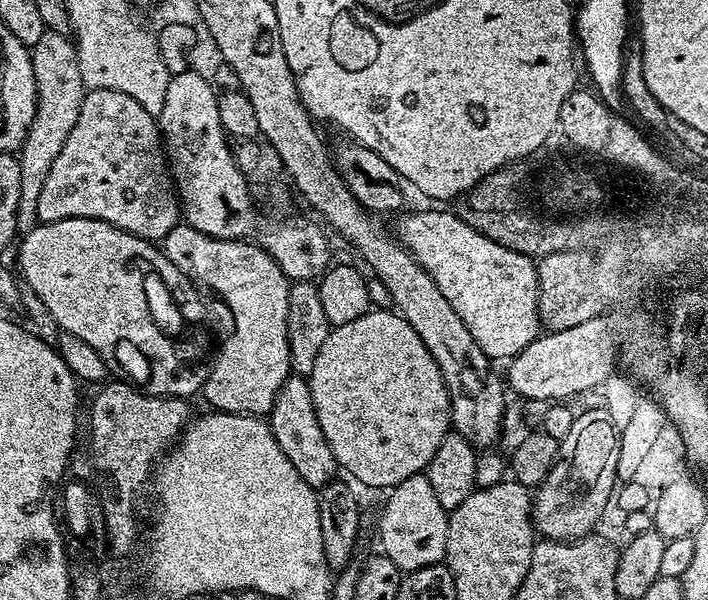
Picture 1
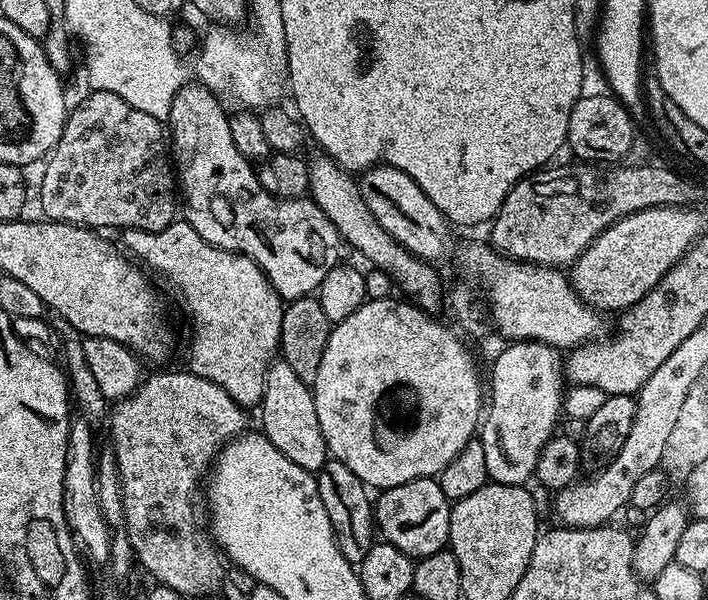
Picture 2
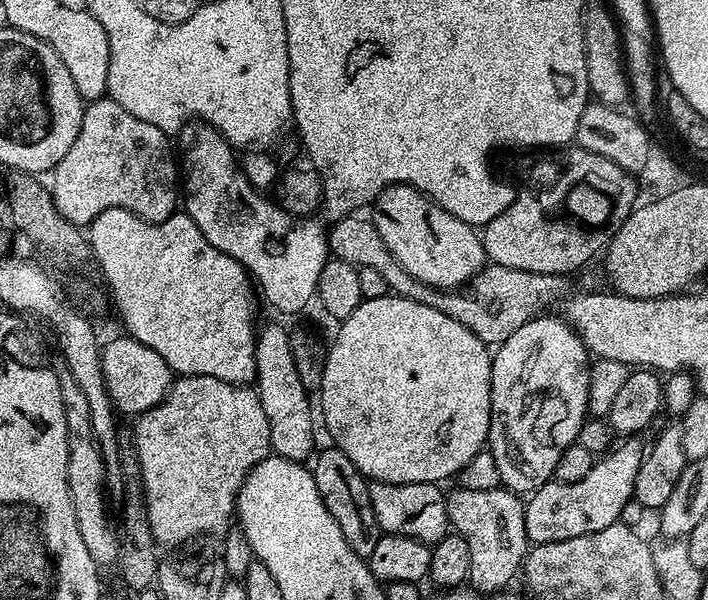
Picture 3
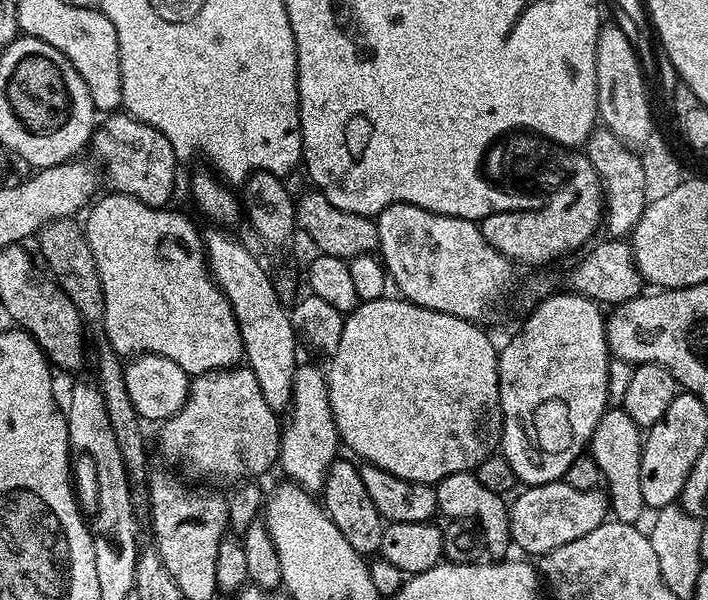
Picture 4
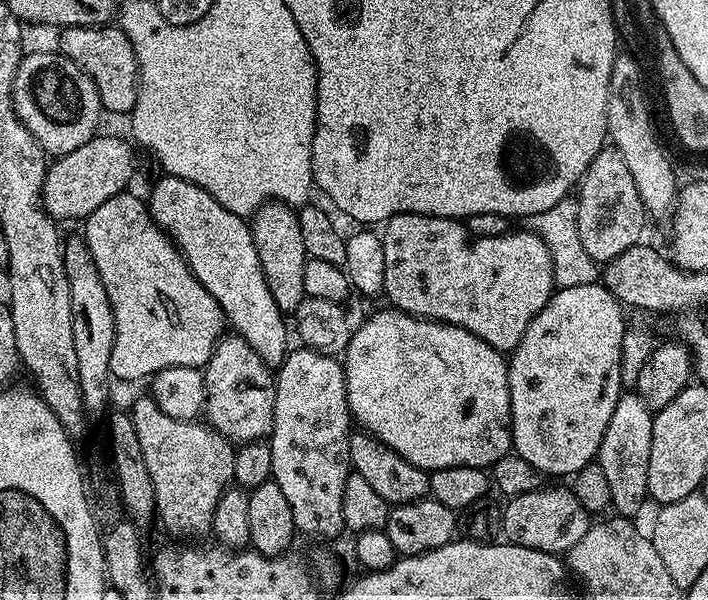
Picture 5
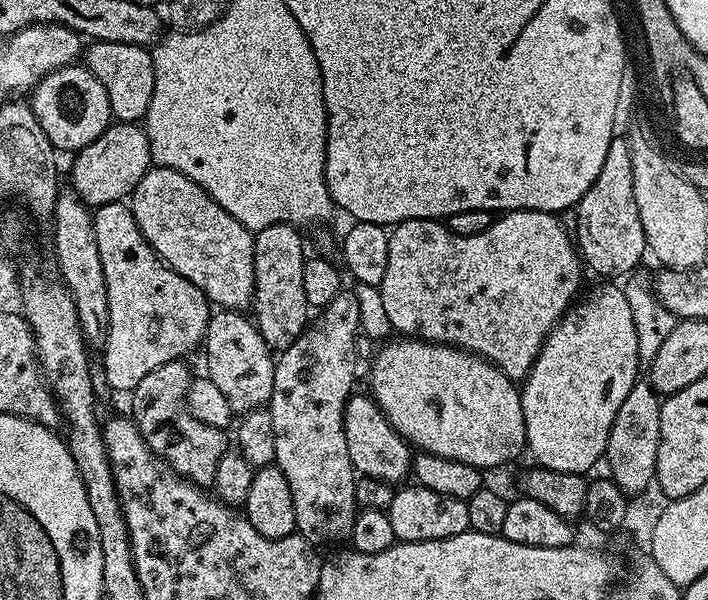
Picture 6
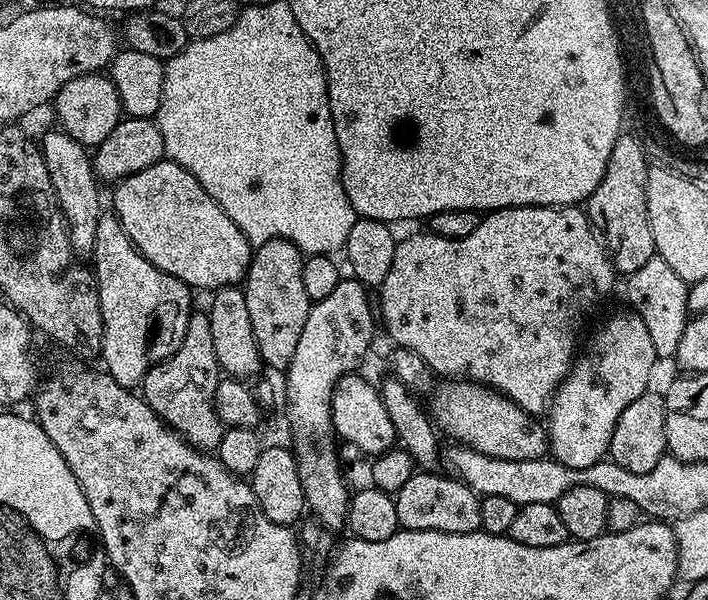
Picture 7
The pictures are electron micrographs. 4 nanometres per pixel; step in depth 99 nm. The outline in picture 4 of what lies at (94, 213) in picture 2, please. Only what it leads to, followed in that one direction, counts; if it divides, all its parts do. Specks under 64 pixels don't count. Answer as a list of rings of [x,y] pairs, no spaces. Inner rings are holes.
[[[108,114],[96,125],[90,141],[90,152],[104,163],[111,187],[117,192],[138,198],[151,208],[163,208],[176,188],[178,161],[166,134],[146,126],[127,114]]]

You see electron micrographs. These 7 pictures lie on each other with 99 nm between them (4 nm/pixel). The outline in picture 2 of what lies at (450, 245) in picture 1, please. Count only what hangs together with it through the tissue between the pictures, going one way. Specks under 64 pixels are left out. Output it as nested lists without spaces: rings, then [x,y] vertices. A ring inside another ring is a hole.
[[[476,244],[473,248],[468,248],[464,252],[464,268],[469,272],[470,275],[473,276],[474,279],[477,280],[478,283],[484,284],[484,292],[483,295],[487,297],[489,296],[492,299],[492,308],[490,304],[490,320],[494,325],[494,328],[497,328],[498,331],[501,332],[502,335],[505,336],[505,341],[513,342],[513,341],[536,341],[538,343],[548,344],[554,349],[557,350],[571,350],[579,345],[587,344],[599,337],[601,335],[600,332],[600,319],[602,319],[601,313],[597,311],[597,309],[593,308],[592,305],[584,303],[584,299],[582,299],[574,289],[572,289],[571,281],[567,275],[564,276],[559,267],[549,266],[546,264],[525,264],[519,260],[511,259],[503,254],[497,254],[491,247],[485,246],[483,248],[482,245]]]

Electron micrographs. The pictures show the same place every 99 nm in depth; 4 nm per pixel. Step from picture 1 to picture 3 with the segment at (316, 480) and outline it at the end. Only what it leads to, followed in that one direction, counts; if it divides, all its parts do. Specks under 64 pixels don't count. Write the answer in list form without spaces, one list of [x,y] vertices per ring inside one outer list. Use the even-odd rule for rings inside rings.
[[[268,324],[259,329],[256,334],[256,378],[254,381],[254,387],[256,393],[260,395],[260,401],[262,402],[262,410],[266,410],[266,422],[270,422],[270,442],[272,443],[272,452],[277,456],[286,458],[287,460],[299,460],[301,462],[307,461],[313,455],[316,444],[316,432],[312,429],[312,408],[314,412],[314,404],[310,401],[310,394],[302,386],[302,378],[298,378],[298,370],[294,366],[294,354],[290,350],[290,332],[289,329],[284,329],[280,324]]]

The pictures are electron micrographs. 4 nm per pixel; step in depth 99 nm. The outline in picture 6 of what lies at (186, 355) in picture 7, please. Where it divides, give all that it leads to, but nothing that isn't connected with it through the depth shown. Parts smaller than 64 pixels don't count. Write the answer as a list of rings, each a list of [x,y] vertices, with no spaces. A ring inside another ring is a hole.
[[[183,359],[171,360],[158,366],[158,370],[150,370],[150,374],[146,374],[146,378],[142,378],[142,382],[138,382],[138,386],[130,393],[130,399],[132,399],[130,416],[136,421],[136,429],[148,443],[148,449],[158,458],[162,458],[167,467],[180,476],[187,476],[193,484],[208,486],[215,481],[218,462],[226,451],[225,433],[206,422],[198,422],[198,418],[192,412],[189,396],[192,391],[194,373],[184,363]]]

